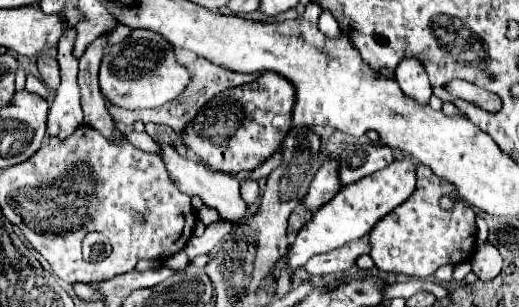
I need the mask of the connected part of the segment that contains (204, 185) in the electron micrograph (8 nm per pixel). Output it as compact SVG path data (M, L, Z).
M160 145L160 153L162 153L162 159L164 159L164 165L166 165L166 171L168 171L170 179L174 181L174 185L176 185L182 193L202 197L202 201L204 201L208 207L216 209L216 211L220 213L220 217L226 219L226 221L230 221L230 223L242 223L242 221L244 221L246 203L244 203L242 197L240 197L240 185L242 185L242 181L246 179L244 173L240 173L240 175L226 175L226 173L210 171L210 169L206 169L206 165L182 157L172 145Z

